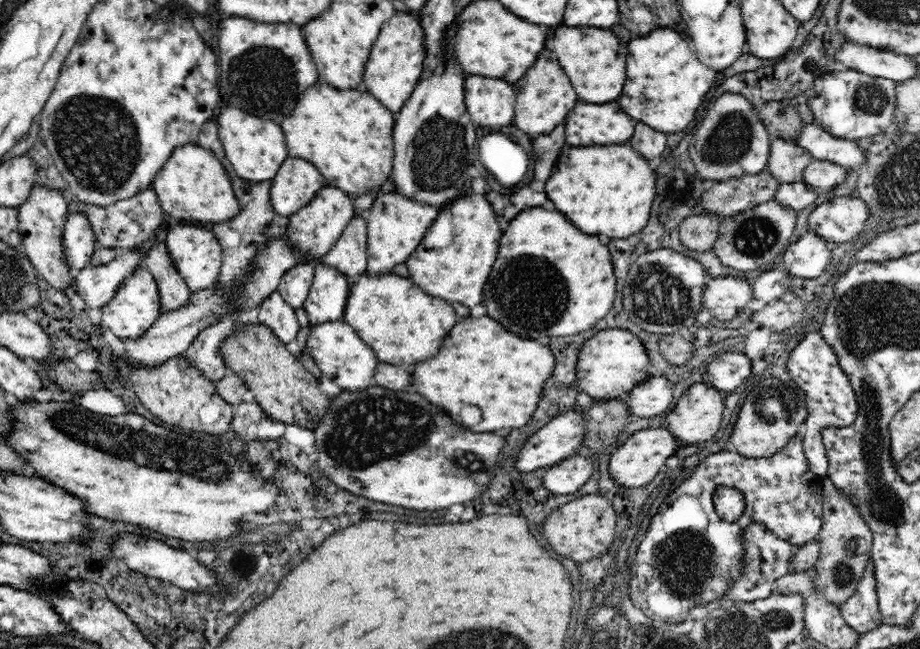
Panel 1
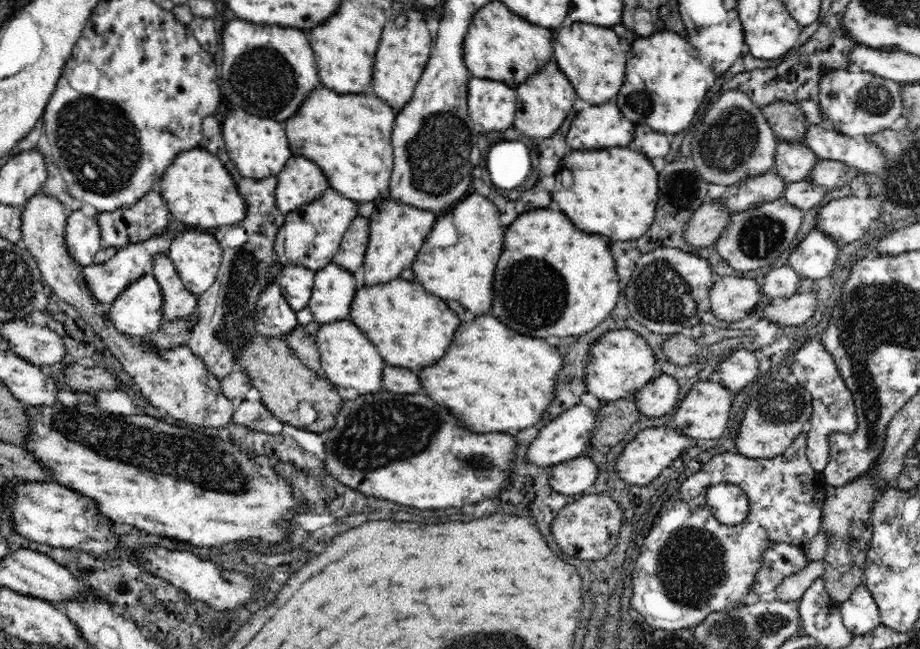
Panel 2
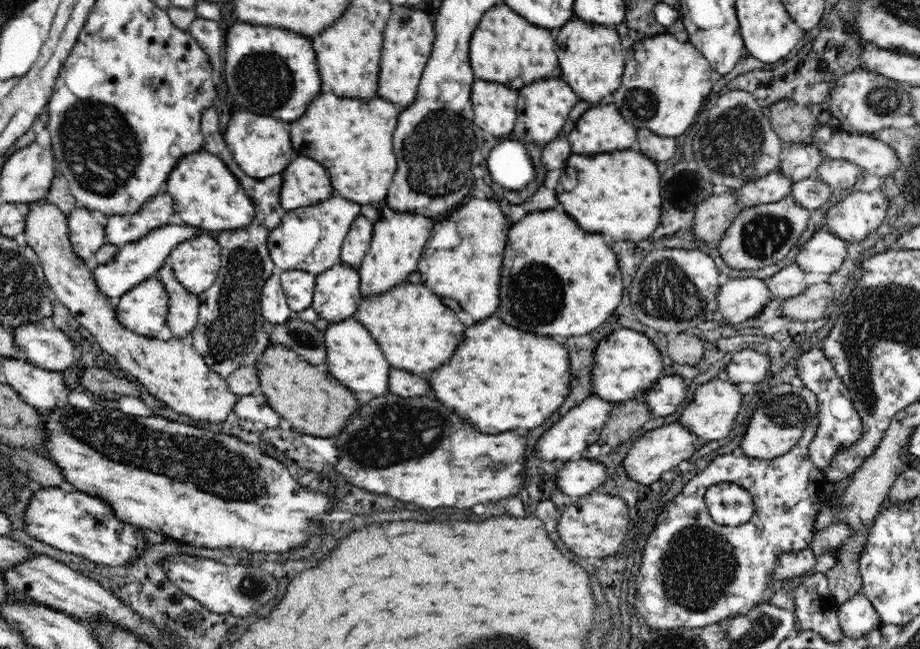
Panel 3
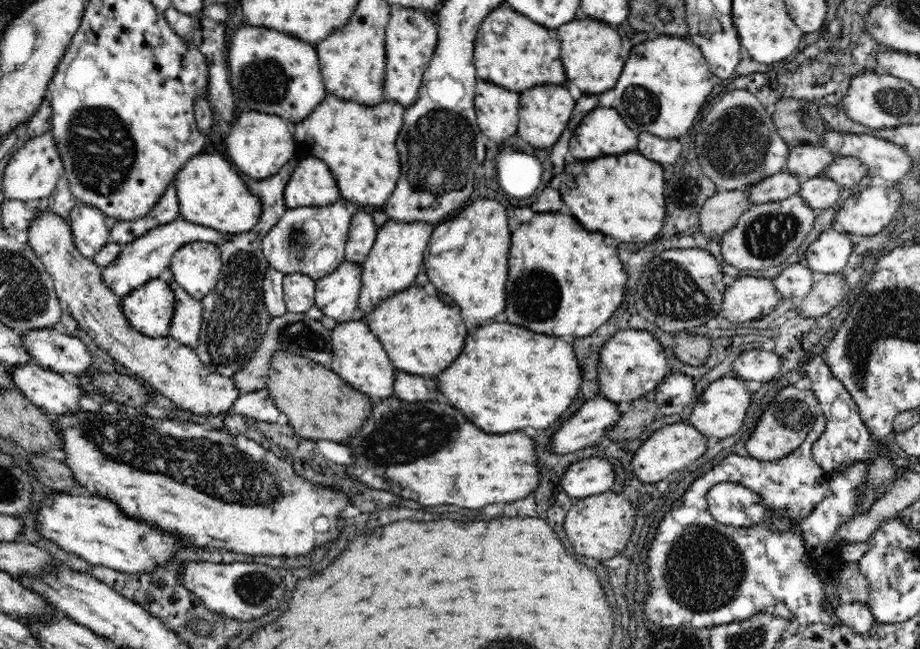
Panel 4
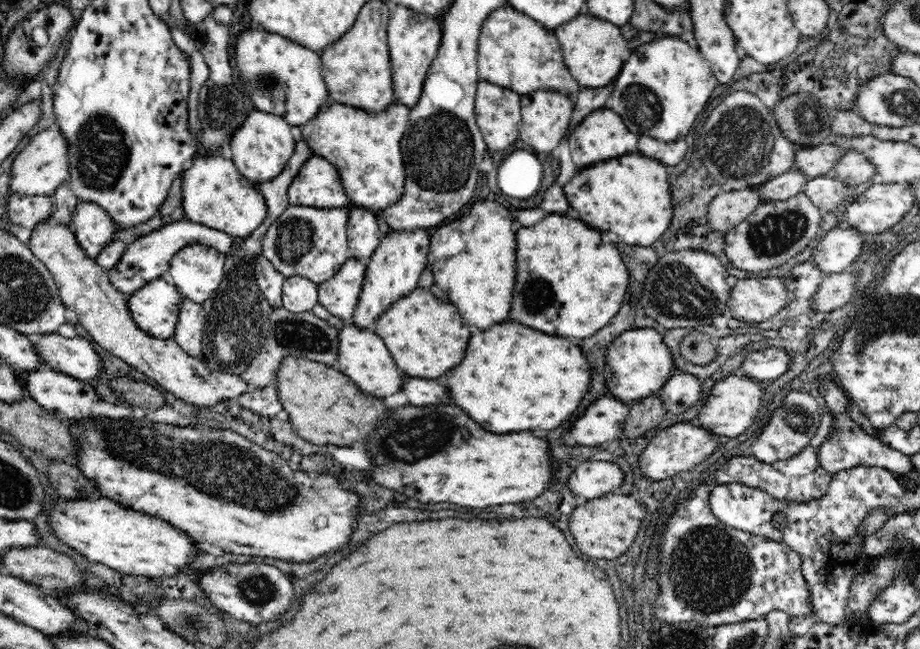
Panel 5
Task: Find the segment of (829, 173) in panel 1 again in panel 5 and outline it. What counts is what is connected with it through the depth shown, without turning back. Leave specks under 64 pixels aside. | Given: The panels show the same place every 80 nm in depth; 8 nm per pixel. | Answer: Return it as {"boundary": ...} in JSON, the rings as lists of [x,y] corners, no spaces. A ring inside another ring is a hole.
{"boundary":[[[854,149],[842,155],[833,169],[833,174],[838,175],[851,189],[864,184],[875,173],[874,165],[870,164],[866,156]]]}

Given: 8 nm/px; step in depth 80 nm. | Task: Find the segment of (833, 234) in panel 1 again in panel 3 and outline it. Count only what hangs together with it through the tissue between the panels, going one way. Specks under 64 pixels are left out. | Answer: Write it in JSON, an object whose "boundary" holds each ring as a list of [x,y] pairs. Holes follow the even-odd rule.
{"boundary":[[[880,189],[870,192],[852,191],[828,209],[826,226],[842,241],[849,243],[872,236],[884,222],[887,212],[886,195]]]}

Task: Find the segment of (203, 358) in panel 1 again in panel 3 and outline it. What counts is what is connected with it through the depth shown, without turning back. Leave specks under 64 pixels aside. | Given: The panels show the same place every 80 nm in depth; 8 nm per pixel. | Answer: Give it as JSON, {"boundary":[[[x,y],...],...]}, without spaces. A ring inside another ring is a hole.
{"boundary":[[[212,106],[202,113],[201,131],[204,137],[203,150],[212,154],[220,154],[220,158],[240,181],[240,187],[246,191],[254,203],[254,218],[248,226],[236,230],[222,230],[215,239],[222,248],[221,266],[219,274],[206,292],[197,295],[199,301],[199,316],[194,330],[191,332],[193,347],[206,361],[206,364],[226,379],[230,374],[242,366],[249,352],[254,350],[257,336],[264,326],[261,314],[261,294],[266,280],[280,269],[270,259],[268,248],[269,234],[281,224],[286,211],[280,206],[279,194],[282,188],[282,173],[273,174],[266,178],[252,178],[248,176],[234,160],[228,149],[222,128],[218,127],[218,113]]]}

